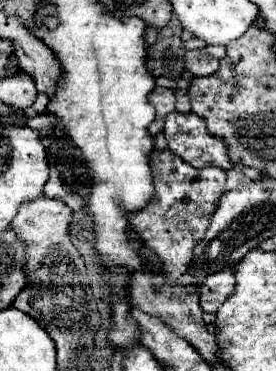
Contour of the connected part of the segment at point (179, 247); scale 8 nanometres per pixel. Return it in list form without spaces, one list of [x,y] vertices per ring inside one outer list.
[[[169,148],[161,152],[153,150],[149,162],[155,186],[153,198],[145,208],[129,212],[127,220],[145,240],[145,244],[159,256],[169,280],[189,286],[193,284],[193,280],[185,278],[185,274],[193,258],[193,246],[203,238],[209,226],[209,216],[215,210],[221,194],[225,192],[227,170],[217,166],[193,168],[191,164],[185,164],[177,154],[169,152]]]

